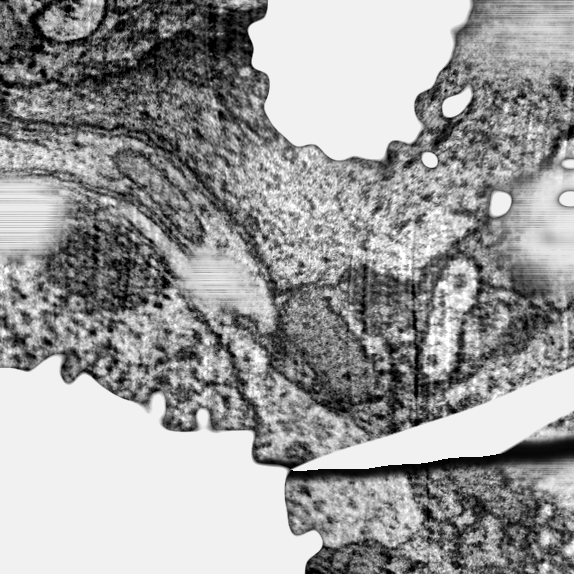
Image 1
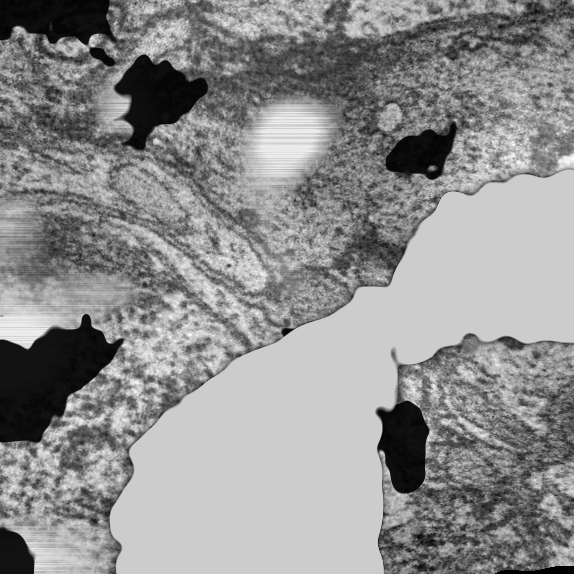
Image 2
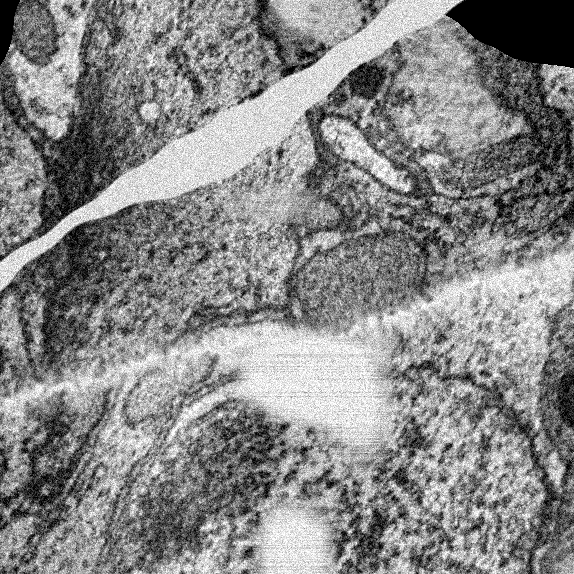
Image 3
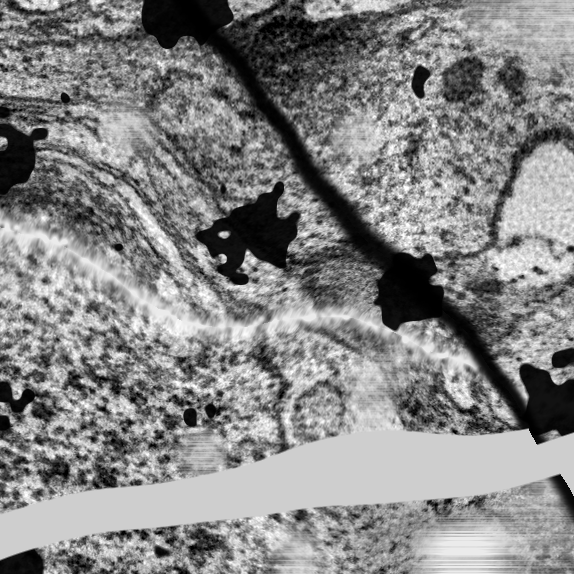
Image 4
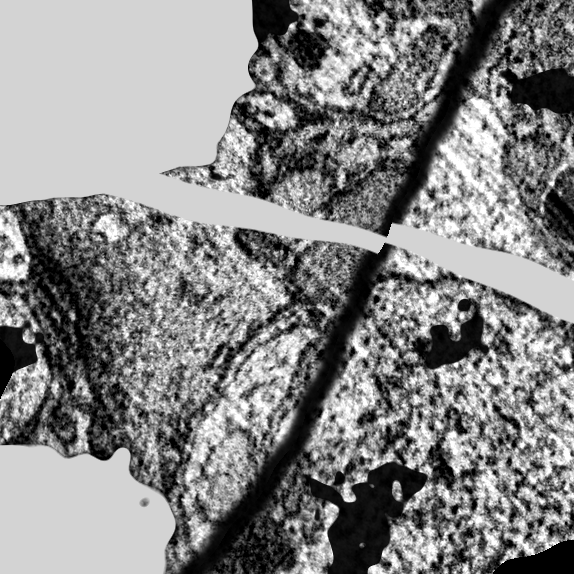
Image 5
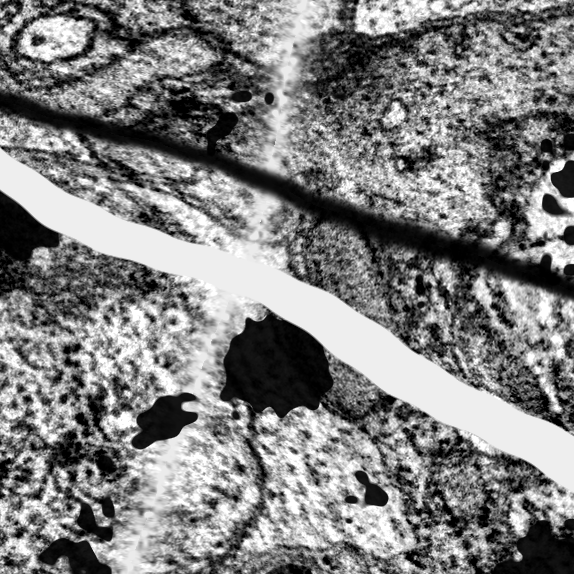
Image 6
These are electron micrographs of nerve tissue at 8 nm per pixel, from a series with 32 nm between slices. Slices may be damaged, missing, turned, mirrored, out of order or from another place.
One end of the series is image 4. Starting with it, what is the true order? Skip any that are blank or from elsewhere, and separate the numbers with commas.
4, 1, 3, 2, 5, 6

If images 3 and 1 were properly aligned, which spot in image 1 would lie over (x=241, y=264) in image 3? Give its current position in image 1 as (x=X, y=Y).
(x=302, y=232)

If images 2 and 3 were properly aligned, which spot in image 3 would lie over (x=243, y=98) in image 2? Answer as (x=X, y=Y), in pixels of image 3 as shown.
(x=96, y=264)

